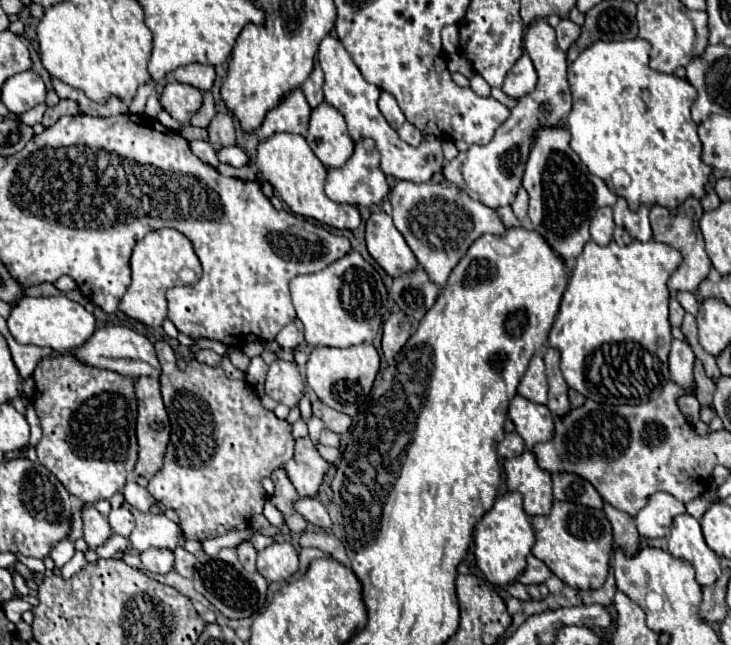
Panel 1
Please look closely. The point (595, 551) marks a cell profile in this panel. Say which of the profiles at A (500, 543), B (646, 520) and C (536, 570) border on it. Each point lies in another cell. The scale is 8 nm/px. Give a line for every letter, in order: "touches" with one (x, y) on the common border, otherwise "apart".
A: touches (533, 535)
B: apart
C: touches (543, 562)

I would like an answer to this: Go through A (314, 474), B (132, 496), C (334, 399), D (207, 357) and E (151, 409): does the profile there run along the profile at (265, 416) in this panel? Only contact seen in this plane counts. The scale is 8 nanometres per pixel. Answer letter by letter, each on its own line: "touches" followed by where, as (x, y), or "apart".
A: touches (293, 452)
B: touches (152, 495)
C: apart
D: touches (206, 364)
E: touches (170, 429)

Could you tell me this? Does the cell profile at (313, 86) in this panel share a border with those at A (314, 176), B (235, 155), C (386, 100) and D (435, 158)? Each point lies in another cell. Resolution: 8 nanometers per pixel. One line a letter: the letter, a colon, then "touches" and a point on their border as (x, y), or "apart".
A: apart
B: apart
C: apart
D: touches (323, 79)

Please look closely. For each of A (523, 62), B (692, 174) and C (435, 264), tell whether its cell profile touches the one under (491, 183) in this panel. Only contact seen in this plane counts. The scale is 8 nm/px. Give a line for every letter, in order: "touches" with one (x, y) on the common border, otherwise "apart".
A: touches (535, 71)
B: touches (571, 95)
C: touches (466, 191)

